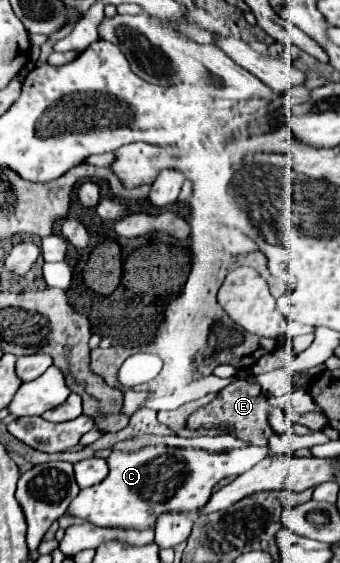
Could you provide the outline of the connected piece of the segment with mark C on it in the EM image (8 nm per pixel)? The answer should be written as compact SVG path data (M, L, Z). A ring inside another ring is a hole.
M142 445L138 449L132 451L118 451L114 449L110 453L110 457L106 459L110 473L108 477L90 487L90 489L82 489L78 493L78 497L70 503L68 511L74 517L80 517L84 521L90 521L98 527L122 527L122 529L152 529L156 525L158 515L162 513L186 513L190 517L194 517L212 497L214 487L226 479L226 477L236 477L246 473L248 469L252 469L258 461L262 461L266 457L266 447L246 447L246 449L236 449L236 451L224 451L224 453L210 453L204 449L180 449L180 447L170 447L170 445Z

